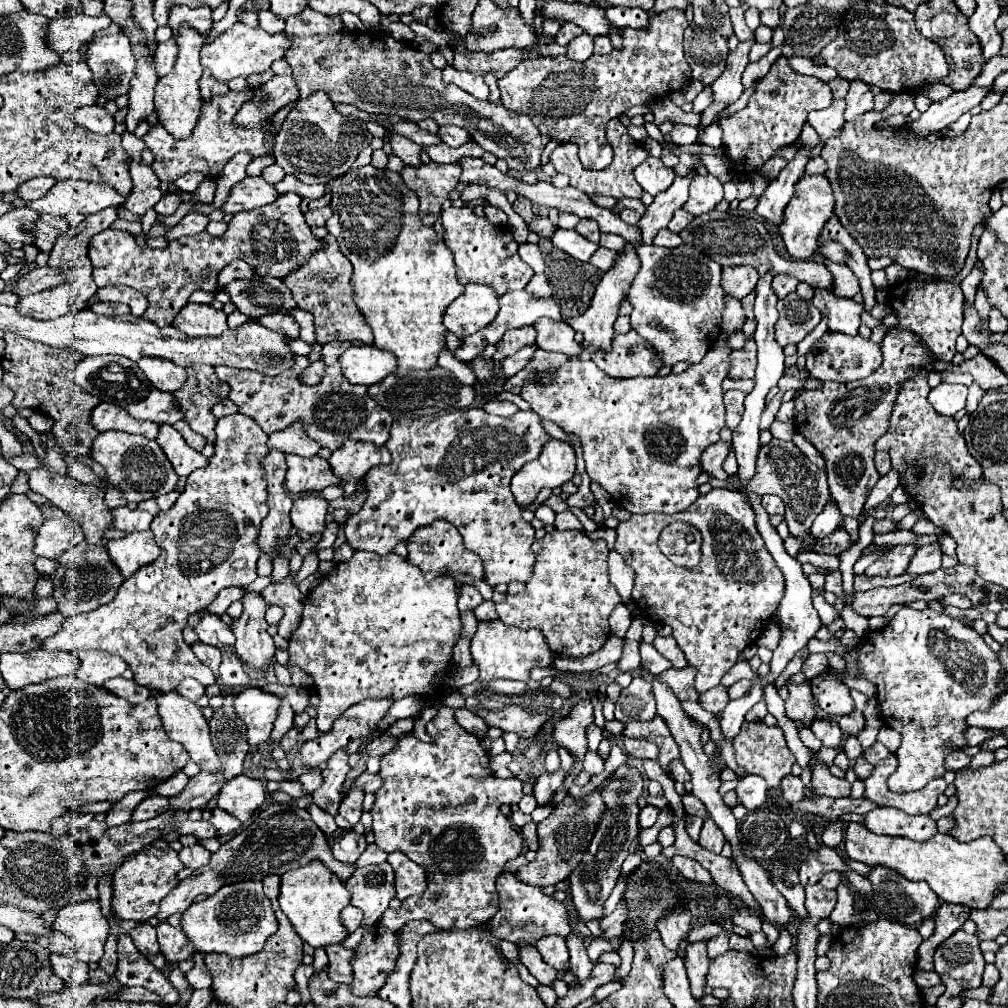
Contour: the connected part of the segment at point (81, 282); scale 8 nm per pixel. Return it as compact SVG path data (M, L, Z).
M108 206L92 216L88 216L84 222L80 222L78 226L72 226L64 236L60 236L50 252L50 260L48 260L48 266L60 266L62 272L66 274L68 282L76 288L76 304L74 304L74 310L84 310L88 300L96 294L98 286L94 284L94 278L92 278L92 264L90 264L90 258L88 258L88 246L90 246L90 240L96 232L102 232L106 228L110 228L110 224L116 220L116 208L114 206Z

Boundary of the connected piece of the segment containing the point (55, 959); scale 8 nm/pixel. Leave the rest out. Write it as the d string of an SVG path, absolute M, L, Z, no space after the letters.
M50 954L50 964L56 976L64 980L66 986L82 986L88 982L88 964L64 956L64 954Z

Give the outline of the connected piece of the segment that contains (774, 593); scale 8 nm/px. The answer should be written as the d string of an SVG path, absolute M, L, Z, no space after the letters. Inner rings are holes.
M726 488L710 490L708 496L700 496L700 498L698 498L686 512L680 512L680 514L676 514L676 516L664 516L664 514L632 514L630 520L618 524L618 528L616 528L618 538L616 538L616 546L614 546L614 550L624 558L624 562L626 562L626 564L634 570L634 574L636 574L636 578L634 578L634 594L632 594L634 602L636 602L638 608L642 610L644 618L648 618L648 620L654 622L654 624L668 624L668 626L672 628L672 636L674 636L674 640L678 642L680 650L686 654L688 666L696 670L696 690L698 690L698 694L704 694L708 688L720 684L722 676L736 664L738 654L740 654L746 646L750 646L752 640L758 638L758 634L760 634L764 622L774 614L774 610L778 608L780 596L784 596L784 574L776 568L776 564L774 564L770 552L764 548L764 540L760 538L760 532L758 532L758 528L756 528L754 508L748 504L748 496L742 494L740 490L726 490ZM680 514L684 514L682 518L684 518L686 522L700 526L700 534L702 534L702 538L704 538L704 542L702 542L702 560L700 560L700 564L694 566L694 568L680 568L680 566L674 566L674 564L672 564L672 562L658 550L658 534L664 530L664 526L672 524L674 520L682 520Z

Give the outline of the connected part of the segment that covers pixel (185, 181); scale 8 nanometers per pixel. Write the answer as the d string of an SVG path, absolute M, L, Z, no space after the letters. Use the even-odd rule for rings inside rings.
M188 174L188 176L182 176L180 180L176 180L176 188L184 190L184 192L194 192L194 190L200 186L200 182L202 182L204 178L206 178L206 176L202 176L202 174Z

